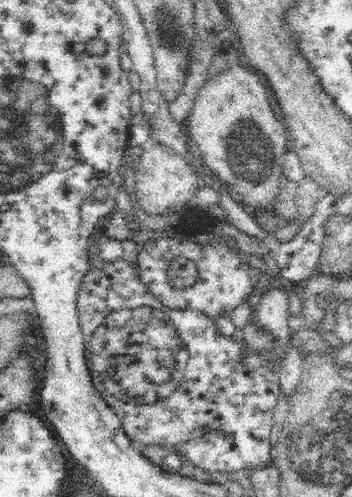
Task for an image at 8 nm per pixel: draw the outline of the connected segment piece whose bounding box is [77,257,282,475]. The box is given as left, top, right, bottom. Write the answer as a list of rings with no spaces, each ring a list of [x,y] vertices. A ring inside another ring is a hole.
[[[121,257],[114,263],[106,262],[102,271],[92,268],[80,284],[77,296],[79,325],[88,351],[90,374],[99,395],[114,409],[123,426],[136,420],[136,412],[126,412],[126,403],[140,404],[148,400],[147,403],[152,404],[148,408],[156,408],[156,414],[154,417],[150,412],[146,414],[147,441],[156,440],[158,445],[186,457],[215,475],[222,471],[263,469],[272,465],[270,429],[281,393],[280,345],[275,343],[268,351],[254,351],[244,339],[234,340],[218,333],[216,323],[203,312],[194,309],[166,310],[167,307],[162,306],[141,281],[137,266],[136,261],[126,262]],[[144,354],[146,358],[152,358],[152,364],[142,364],[140,358],[144,358]]]

